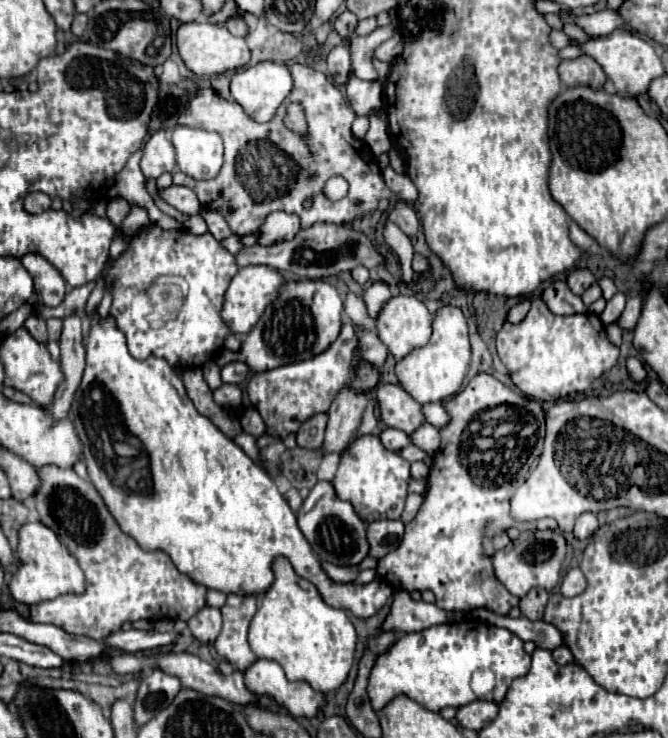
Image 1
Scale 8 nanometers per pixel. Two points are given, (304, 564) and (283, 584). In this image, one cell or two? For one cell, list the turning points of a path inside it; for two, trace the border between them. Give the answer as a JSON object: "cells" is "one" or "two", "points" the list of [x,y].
{"cells":"two","points":[[284,557],[290,561],[295,572],[300,577],[305,577],[314,583]]}

